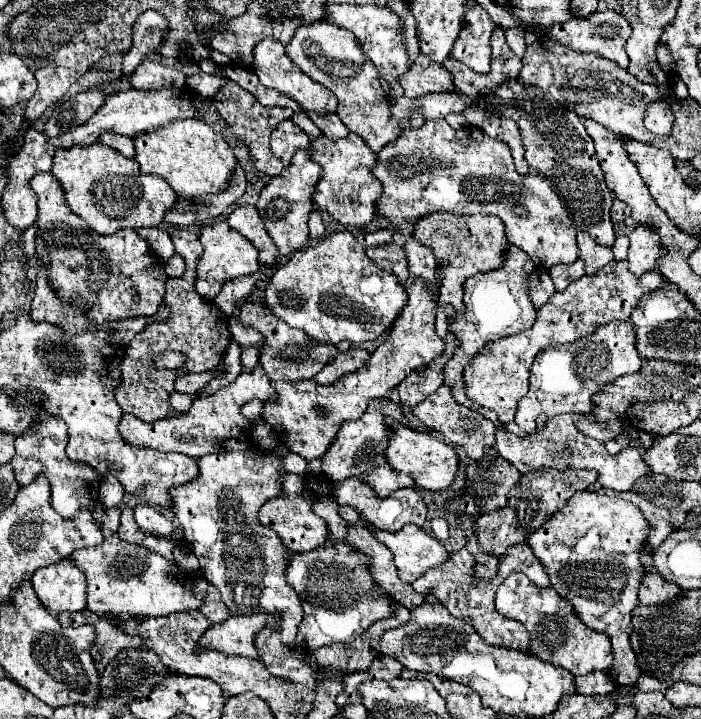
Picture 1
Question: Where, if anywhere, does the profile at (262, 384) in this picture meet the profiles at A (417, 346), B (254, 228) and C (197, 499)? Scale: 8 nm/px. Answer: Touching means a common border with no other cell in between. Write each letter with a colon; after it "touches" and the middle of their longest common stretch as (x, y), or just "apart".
A: touches (274, 391)
B: apart
C: touches (209, 453)

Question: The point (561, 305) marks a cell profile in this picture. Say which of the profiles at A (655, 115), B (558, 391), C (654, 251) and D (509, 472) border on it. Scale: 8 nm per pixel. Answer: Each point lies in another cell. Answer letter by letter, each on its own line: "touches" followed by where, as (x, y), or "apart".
A: apart
B: touches (560, 344)
C: touches (633, 273)
D: apart

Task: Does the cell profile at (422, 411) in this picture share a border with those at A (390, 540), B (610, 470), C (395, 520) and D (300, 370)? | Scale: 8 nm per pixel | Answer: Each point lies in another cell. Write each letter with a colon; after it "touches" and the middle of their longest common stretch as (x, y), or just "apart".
A: apart
B: touches (494, 436)
C: apart
D: apart

